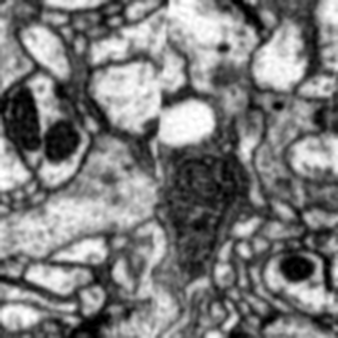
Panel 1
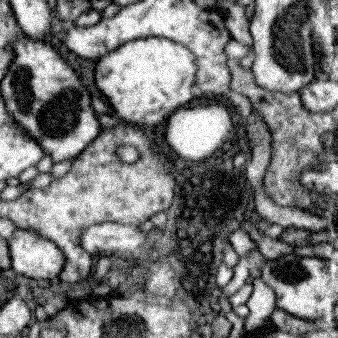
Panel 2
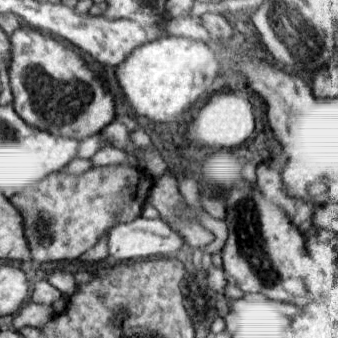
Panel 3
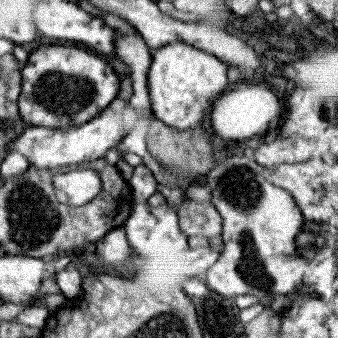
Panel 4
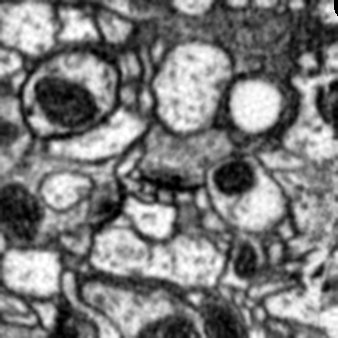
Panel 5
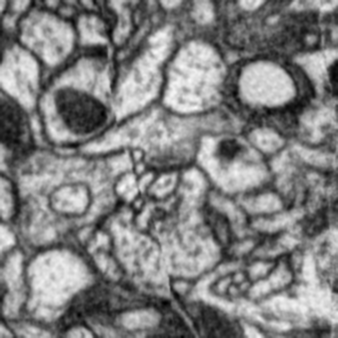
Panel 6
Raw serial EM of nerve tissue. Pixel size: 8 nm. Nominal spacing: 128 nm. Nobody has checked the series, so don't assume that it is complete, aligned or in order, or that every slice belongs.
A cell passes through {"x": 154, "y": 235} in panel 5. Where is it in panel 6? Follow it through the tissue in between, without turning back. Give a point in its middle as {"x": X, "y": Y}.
{"x": 165, "y": 185}

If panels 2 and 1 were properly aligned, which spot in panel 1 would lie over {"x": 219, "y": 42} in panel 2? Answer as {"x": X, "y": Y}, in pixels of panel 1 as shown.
{"x": 223, "y": 31}

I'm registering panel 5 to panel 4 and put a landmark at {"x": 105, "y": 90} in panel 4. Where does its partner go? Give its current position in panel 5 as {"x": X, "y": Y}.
{"x": 103, "y": 99}

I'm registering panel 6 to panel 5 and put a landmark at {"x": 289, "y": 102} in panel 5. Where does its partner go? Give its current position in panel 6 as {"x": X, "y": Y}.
{"x": 289, "y": 87}

